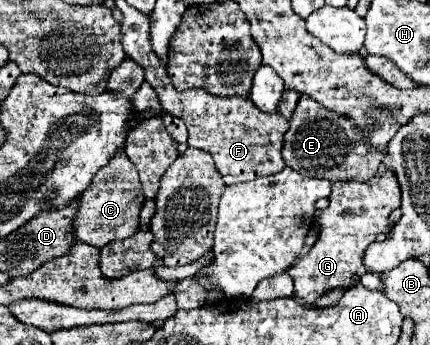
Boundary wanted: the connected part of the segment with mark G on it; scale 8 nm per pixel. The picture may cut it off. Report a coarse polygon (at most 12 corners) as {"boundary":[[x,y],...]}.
{"boundary":[[395,174],[335,182],[321,232],[289,272],[313,304],[351,288],[401,206]]}

